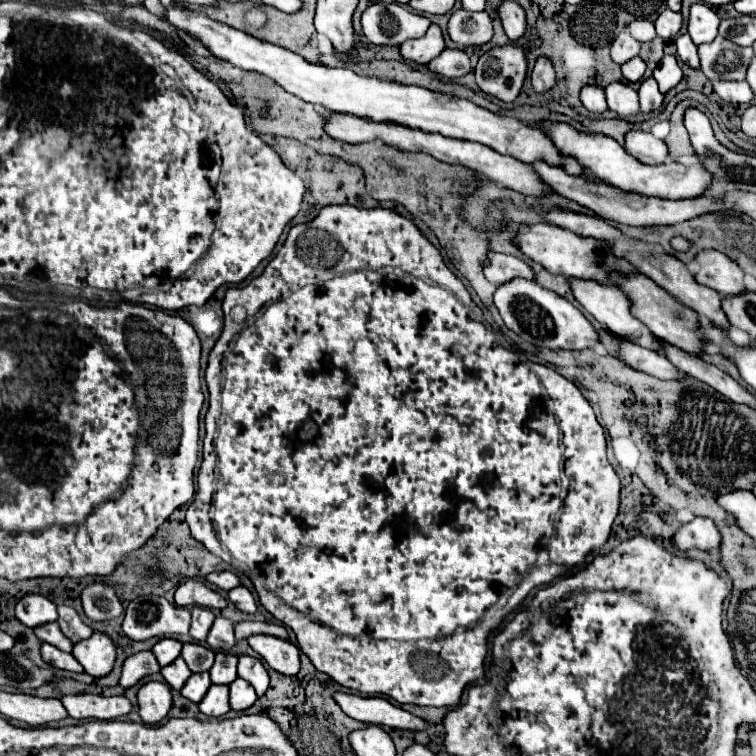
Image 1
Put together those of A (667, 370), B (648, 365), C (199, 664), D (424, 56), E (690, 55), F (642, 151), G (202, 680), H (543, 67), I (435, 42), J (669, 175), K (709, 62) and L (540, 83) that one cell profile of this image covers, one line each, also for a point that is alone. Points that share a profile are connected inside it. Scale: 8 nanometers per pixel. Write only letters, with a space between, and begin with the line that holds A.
A B
C
D I
E
F
G
H L
J
K

